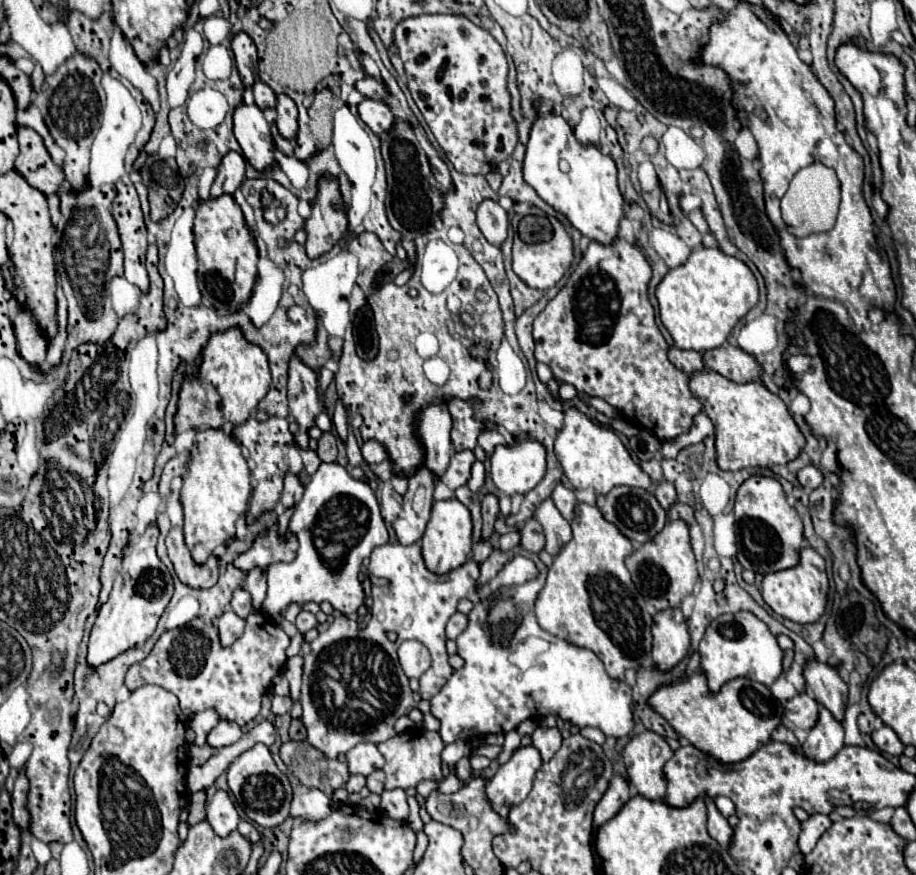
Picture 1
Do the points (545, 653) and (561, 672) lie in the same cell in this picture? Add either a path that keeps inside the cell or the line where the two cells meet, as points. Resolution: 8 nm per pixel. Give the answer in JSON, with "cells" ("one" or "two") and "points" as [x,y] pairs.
{"cells":"one","points":[[554,663]]}

